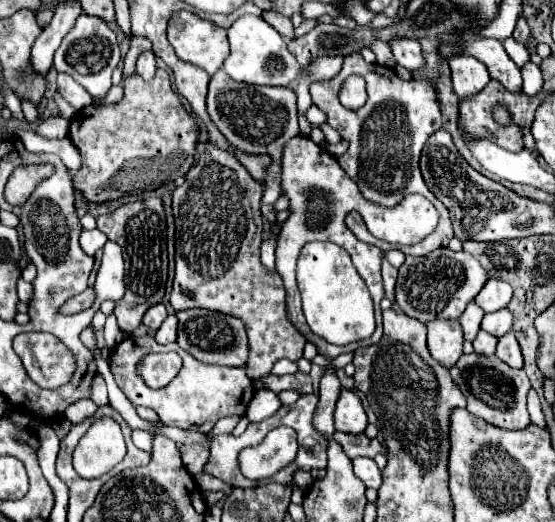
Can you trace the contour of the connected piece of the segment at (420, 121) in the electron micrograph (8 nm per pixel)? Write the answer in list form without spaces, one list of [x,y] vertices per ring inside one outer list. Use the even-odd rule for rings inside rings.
[[[353,53],[345,57],[343,69],[337,77],[311,85],[311,97],[313,105],[317,105],[327,115],[327,123],[337,129],[343,139],[349,141],[347,153],[341,155],[337,161],[343,171],[359,185],[365,199],[383,207],[393,207],[407,193],[421,193],[423,197],[429,197],[429,201],[439,211],[439,223],[427,239],[419,241],[417,245],[397,249],[401,249],[405,255],[427,255],[439,247],[447,247],[453,237],[449,211],[439,199],[435,199],[435,195],[431,195],[419,171],[421,149],[425,141],[441,127],[441,111],[433,87],[417,79],[403,81],[397,77],[394,68],[369,65],[363,61],[361,53]],[[349,75],[361,75],[367,83],[369,99],[359,111],[349,111],[339,103],[339,91]]]

